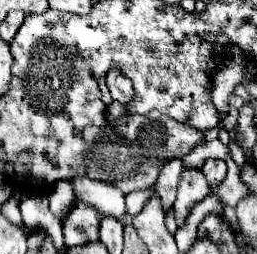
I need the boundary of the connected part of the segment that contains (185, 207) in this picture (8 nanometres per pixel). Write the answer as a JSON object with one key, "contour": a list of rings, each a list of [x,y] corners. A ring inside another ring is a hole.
{"contour":[[[184,170],[178,182],[178,198],[174,202],[174,212],[178,226],[182,226],[190,214],[190,210],[202,202],[210,194],[210,186],[200,170]]]}

